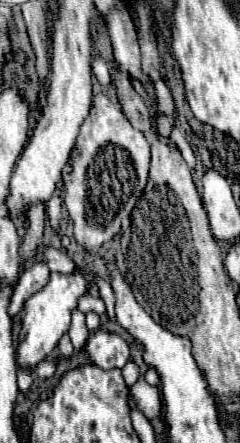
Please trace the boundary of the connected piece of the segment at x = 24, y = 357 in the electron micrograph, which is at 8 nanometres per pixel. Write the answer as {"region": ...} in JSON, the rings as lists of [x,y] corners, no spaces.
{"region":[[[75,270],[73,274],[51,274],[51,282],[33,294],[25,306],[23,306],[23,318],[21,318],[21,332],[19,332],[19,346],[17,346],[17,366],[23,370],[33,370],[37,364],[41,364],[57,346],[59,338],[67,332],[71,322],[71,312],[77,308],[77,298],[89,290],[87,274],[81,270]]]}

